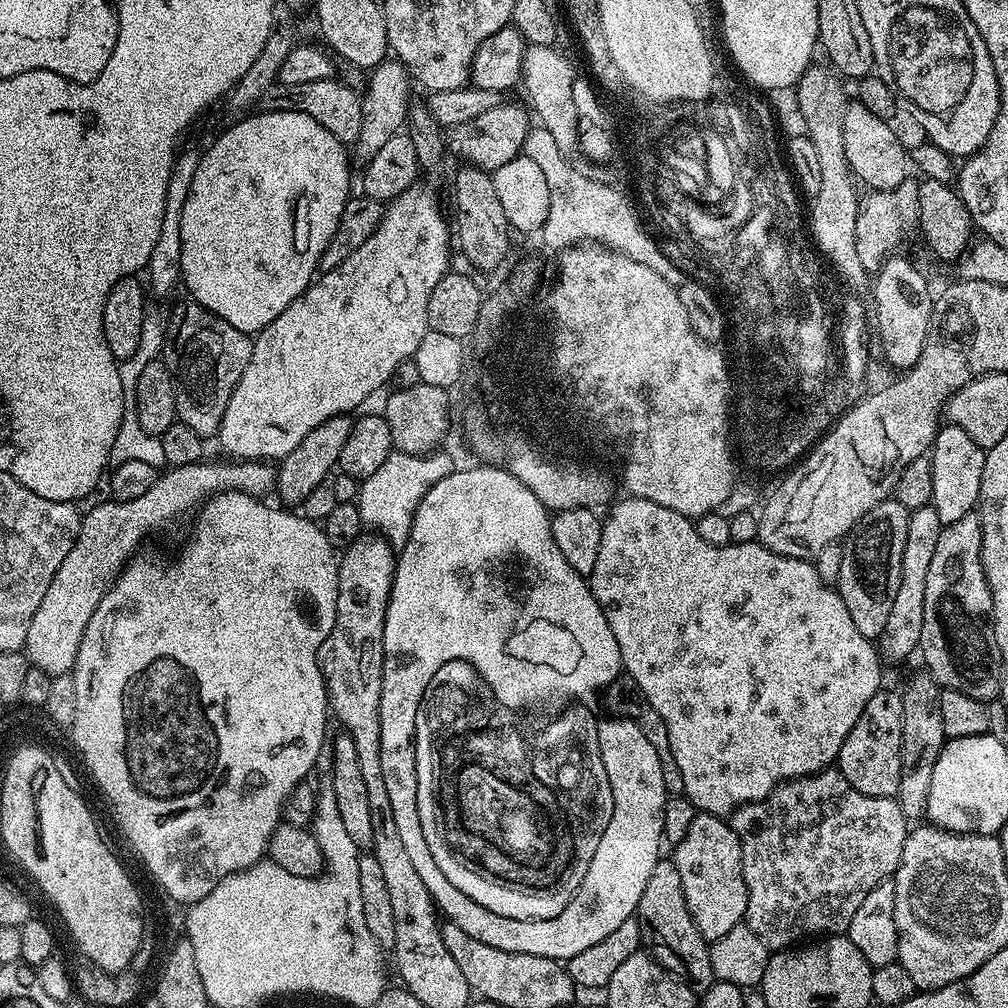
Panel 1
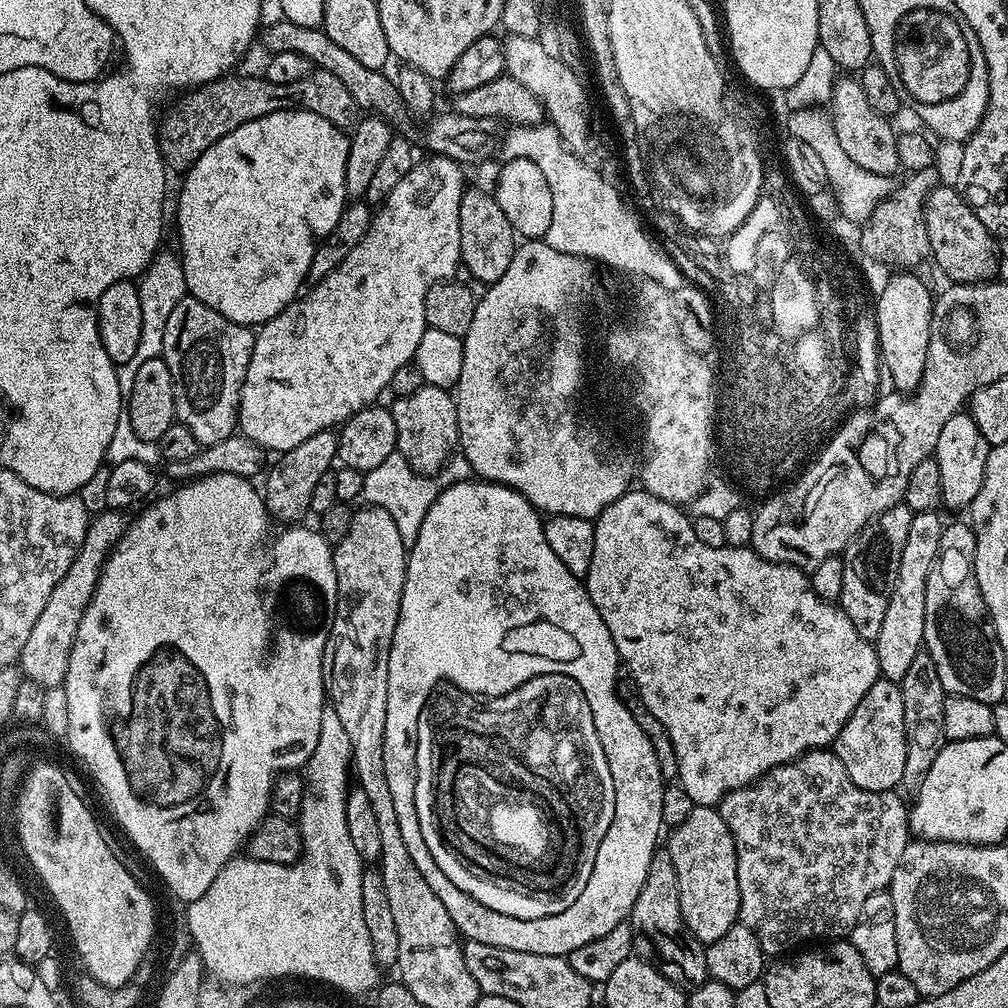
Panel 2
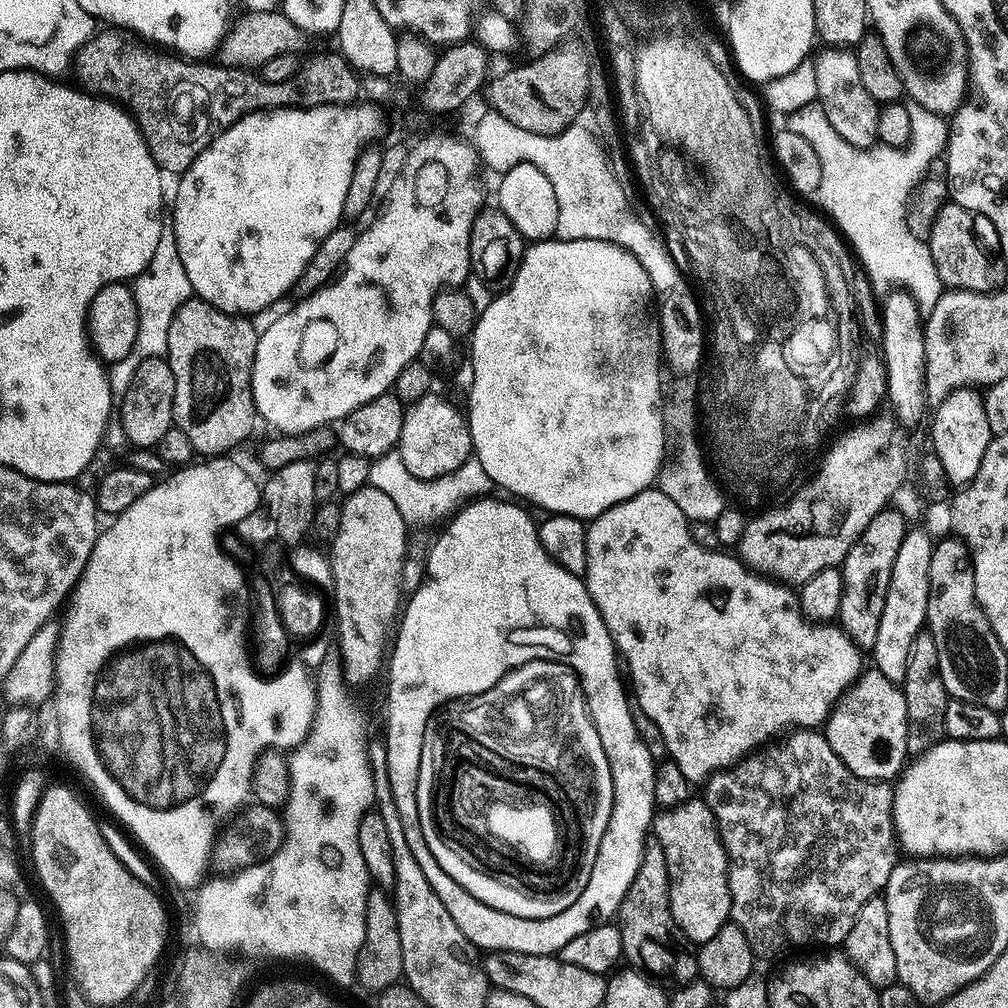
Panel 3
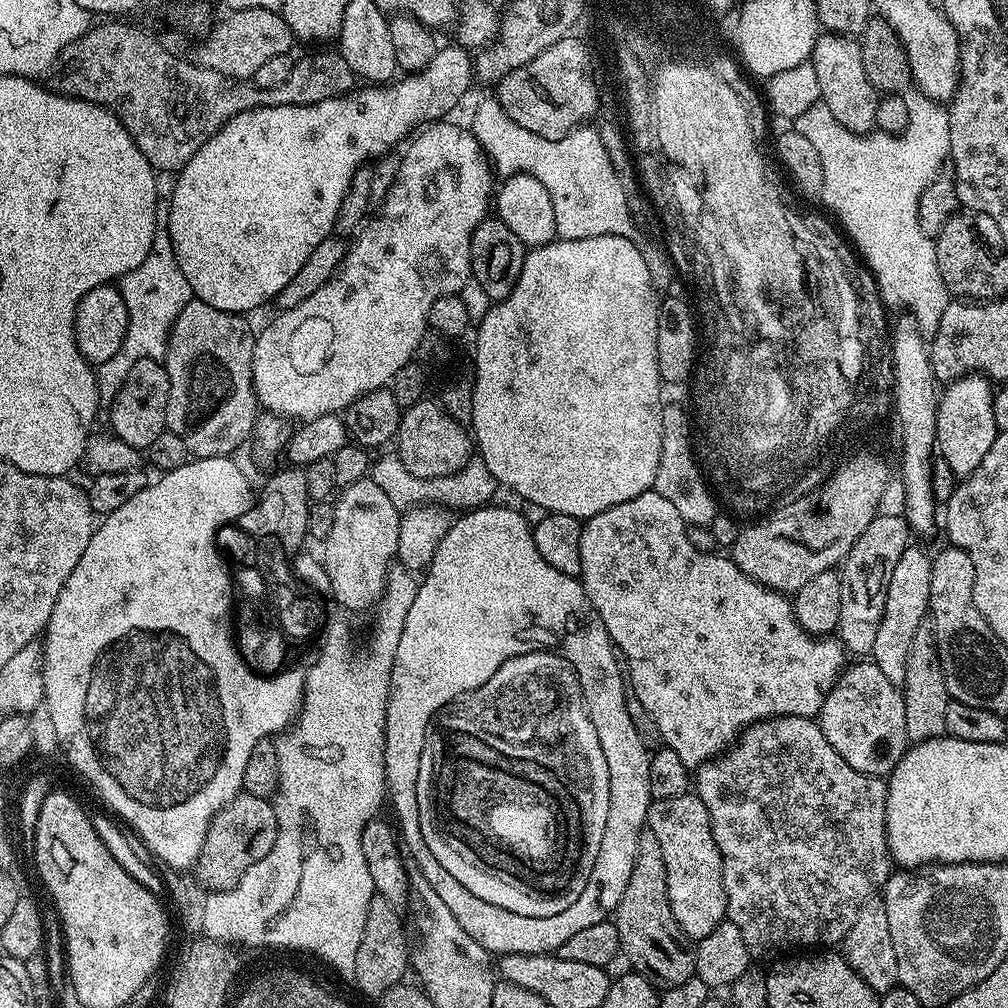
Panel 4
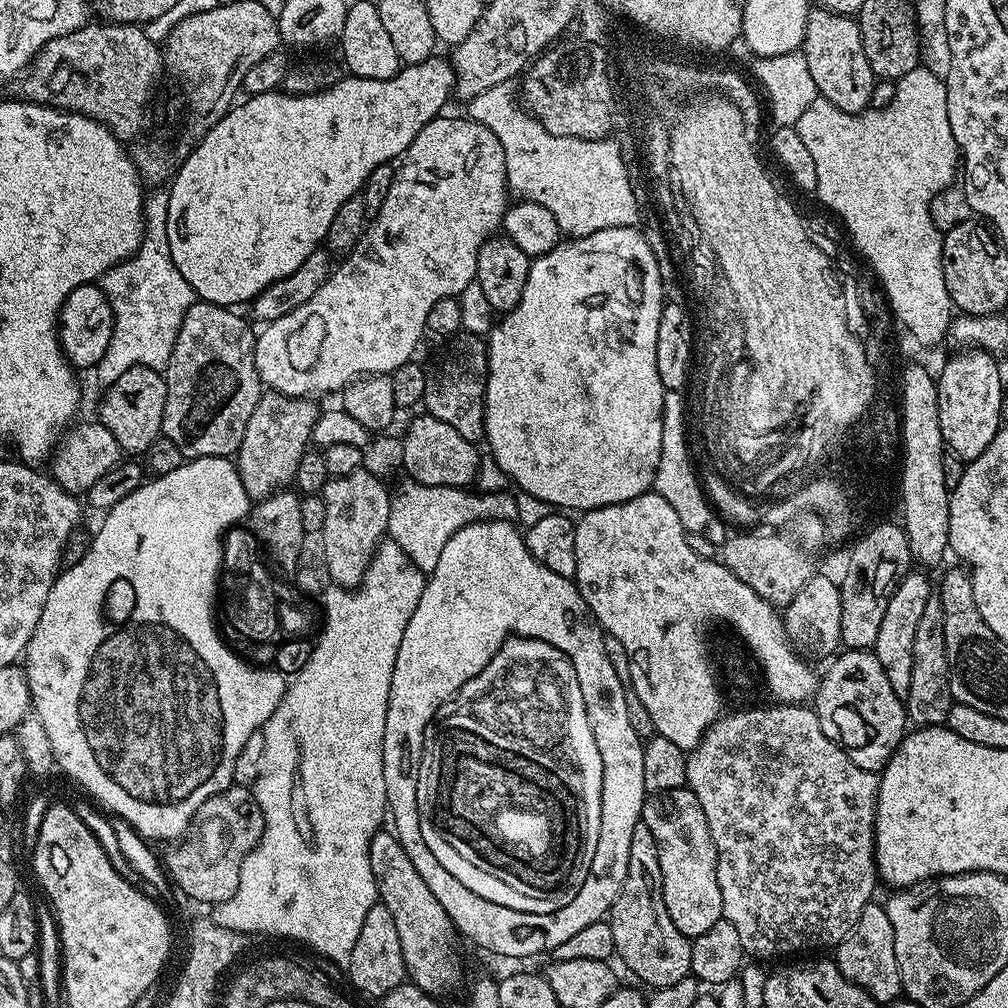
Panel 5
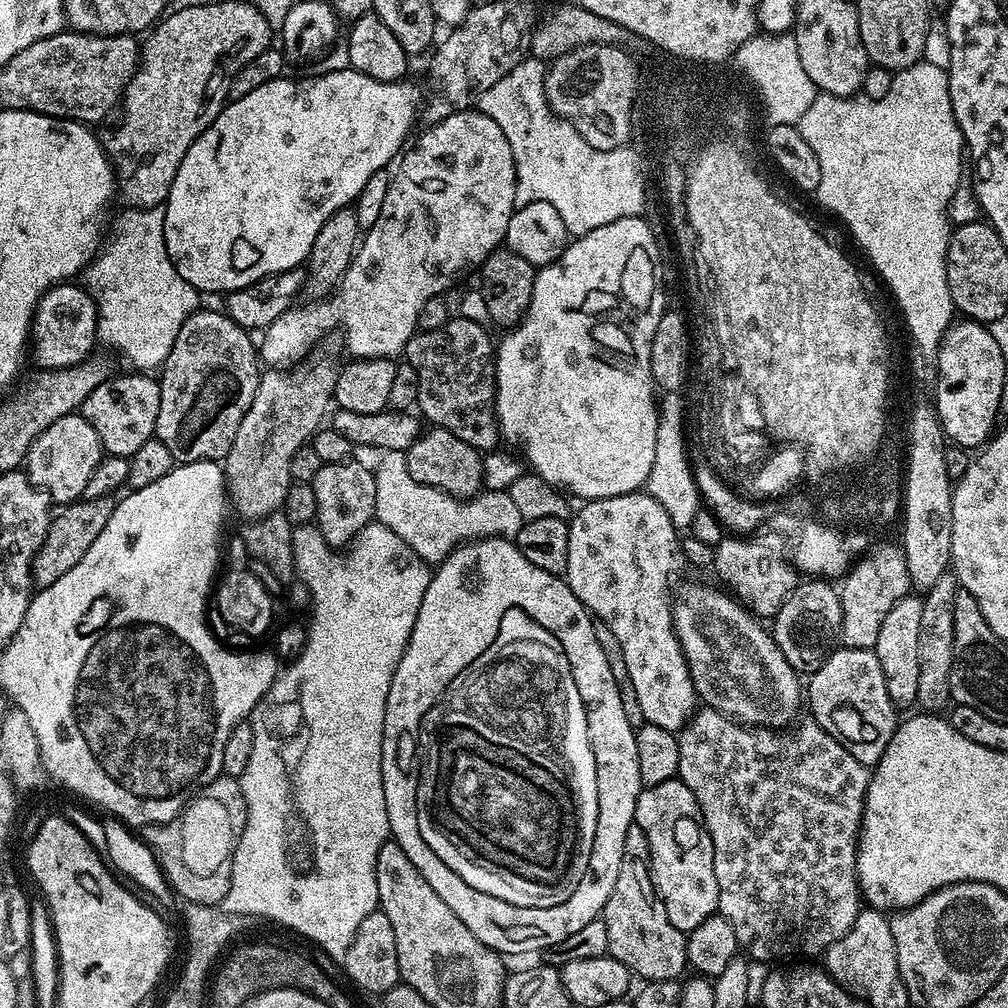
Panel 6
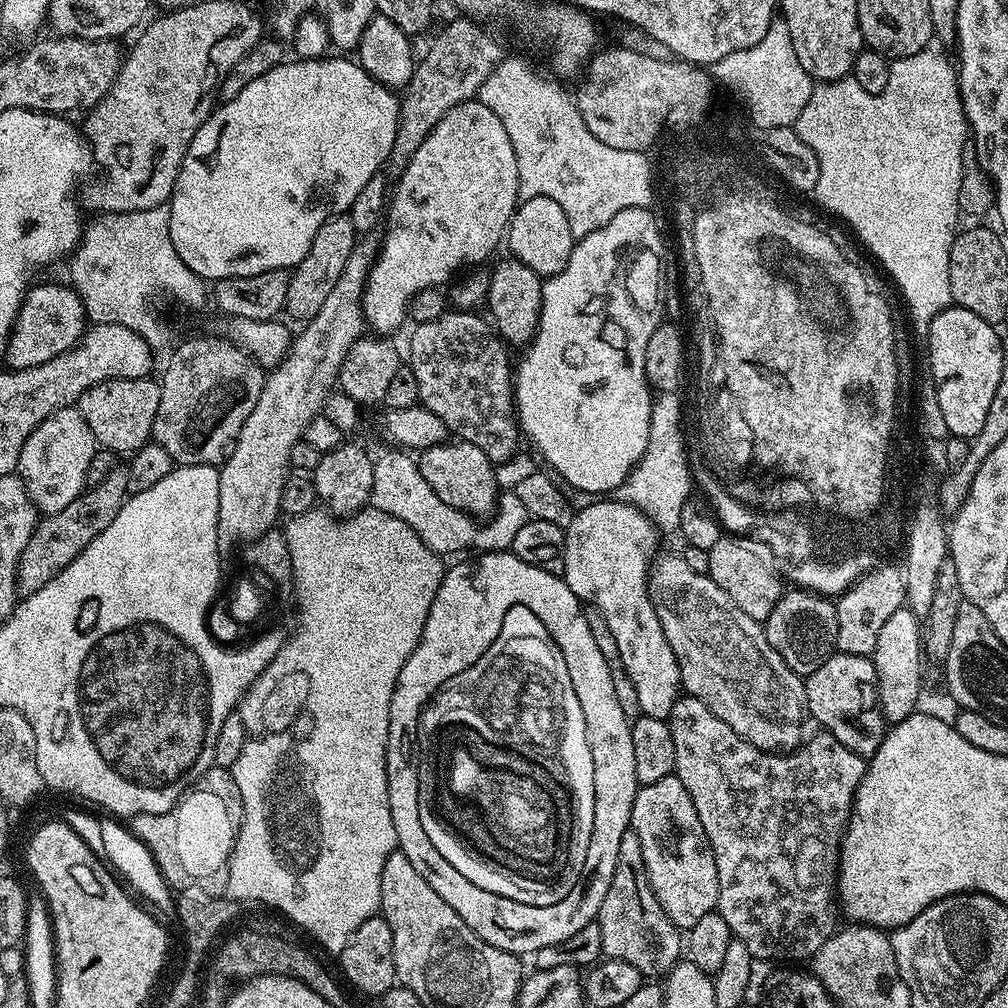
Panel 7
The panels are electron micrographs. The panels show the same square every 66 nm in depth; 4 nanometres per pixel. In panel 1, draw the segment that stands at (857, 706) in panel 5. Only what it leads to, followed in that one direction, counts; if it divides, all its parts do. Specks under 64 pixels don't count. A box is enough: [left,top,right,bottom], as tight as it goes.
[838,690,903,796]

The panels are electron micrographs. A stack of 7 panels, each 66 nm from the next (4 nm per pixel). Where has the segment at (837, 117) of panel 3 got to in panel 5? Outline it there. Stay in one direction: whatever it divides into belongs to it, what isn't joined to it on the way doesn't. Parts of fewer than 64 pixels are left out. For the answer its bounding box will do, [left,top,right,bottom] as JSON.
[802,7,878,112]

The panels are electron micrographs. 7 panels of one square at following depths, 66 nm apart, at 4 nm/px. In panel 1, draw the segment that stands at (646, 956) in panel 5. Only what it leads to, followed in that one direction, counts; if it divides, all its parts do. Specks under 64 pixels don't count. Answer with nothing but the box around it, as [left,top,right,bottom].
[638,858,716,994]

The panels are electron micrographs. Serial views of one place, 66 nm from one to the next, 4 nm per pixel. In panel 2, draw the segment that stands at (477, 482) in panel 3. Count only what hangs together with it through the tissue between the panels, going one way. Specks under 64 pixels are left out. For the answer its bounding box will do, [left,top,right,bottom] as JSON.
[362,451,472,549]

